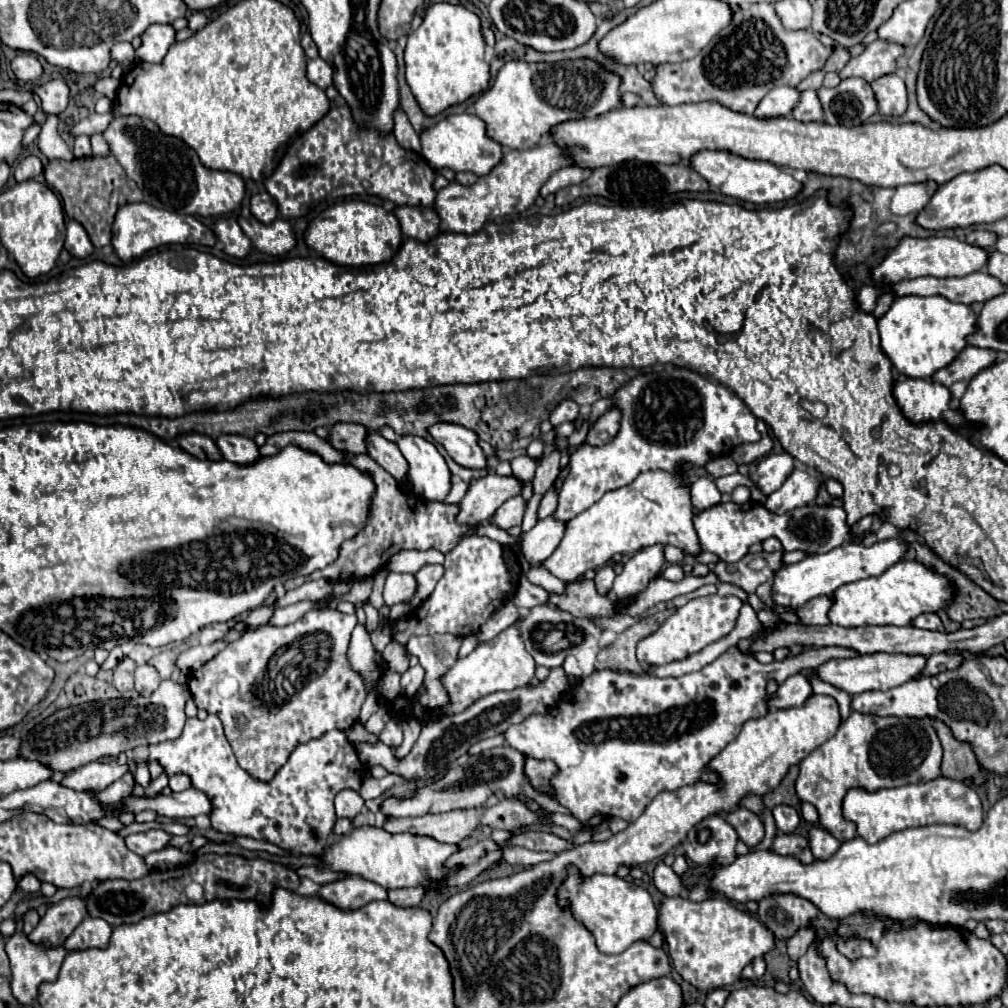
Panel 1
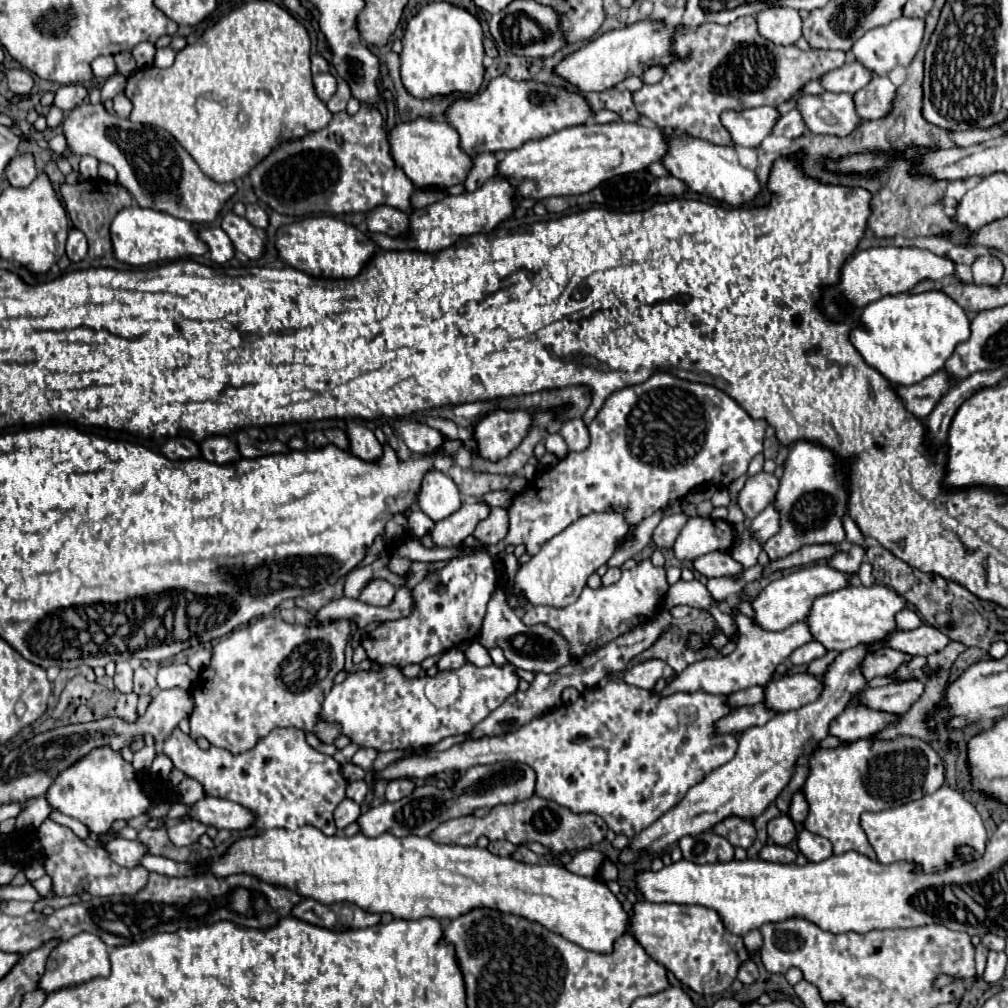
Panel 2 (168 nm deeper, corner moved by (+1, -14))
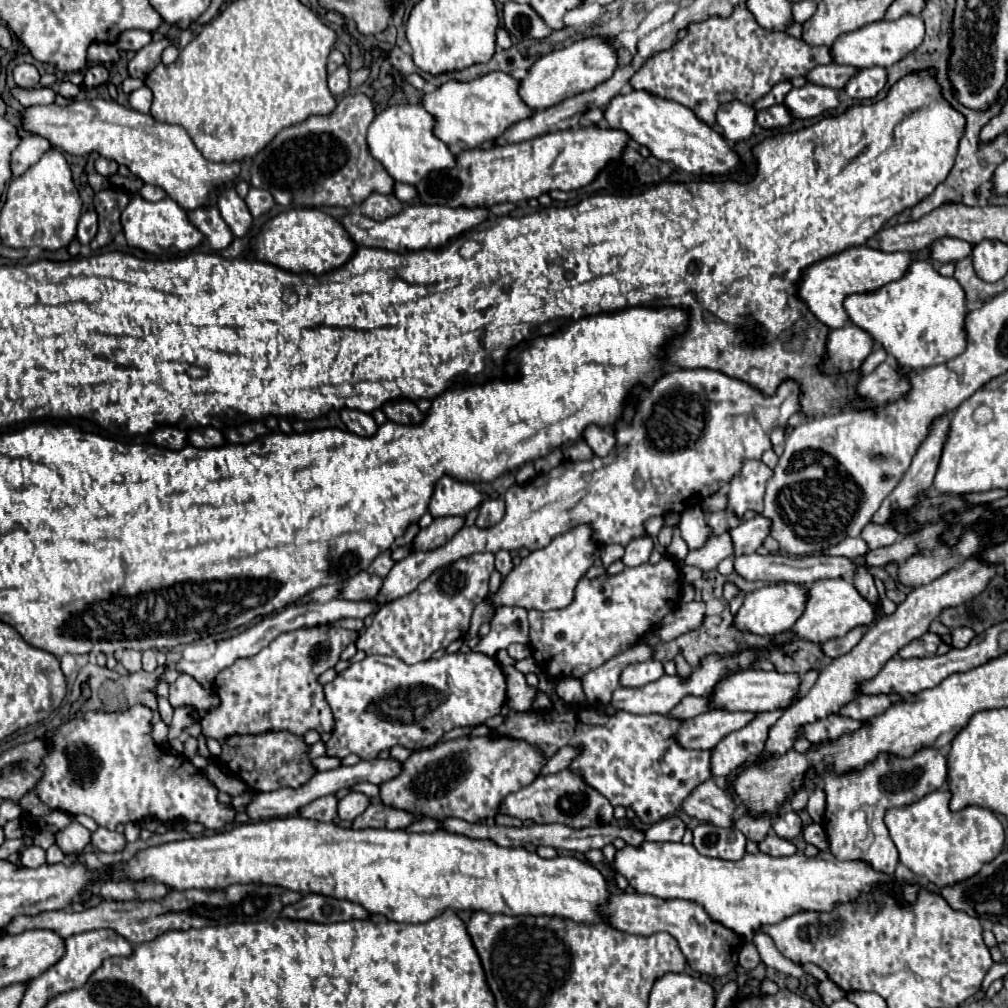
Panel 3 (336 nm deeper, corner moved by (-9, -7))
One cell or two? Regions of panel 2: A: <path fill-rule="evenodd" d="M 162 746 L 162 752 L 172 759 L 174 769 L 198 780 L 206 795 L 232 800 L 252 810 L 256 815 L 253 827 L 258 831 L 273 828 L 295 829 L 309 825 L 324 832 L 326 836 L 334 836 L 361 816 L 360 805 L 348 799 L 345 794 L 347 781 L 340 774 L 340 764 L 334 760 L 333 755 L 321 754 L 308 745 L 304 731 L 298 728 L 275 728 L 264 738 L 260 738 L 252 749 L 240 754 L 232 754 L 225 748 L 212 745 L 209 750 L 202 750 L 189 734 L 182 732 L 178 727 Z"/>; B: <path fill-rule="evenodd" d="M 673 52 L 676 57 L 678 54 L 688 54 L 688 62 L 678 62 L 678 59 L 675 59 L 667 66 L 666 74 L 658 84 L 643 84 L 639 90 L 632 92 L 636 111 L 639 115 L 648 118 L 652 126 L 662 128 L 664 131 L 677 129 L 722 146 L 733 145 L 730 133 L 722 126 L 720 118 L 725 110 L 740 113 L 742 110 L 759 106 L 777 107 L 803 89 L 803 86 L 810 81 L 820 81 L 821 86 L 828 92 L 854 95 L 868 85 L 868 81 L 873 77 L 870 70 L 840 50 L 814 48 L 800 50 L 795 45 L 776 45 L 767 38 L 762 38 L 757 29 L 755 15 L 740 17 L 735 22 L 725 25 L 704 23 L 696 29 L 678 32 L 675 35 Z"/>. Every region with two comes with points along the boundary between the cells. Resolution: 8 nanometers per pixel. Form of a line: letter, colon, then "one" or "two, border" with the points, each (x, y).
A: two, border (346, 798), (332, 813), (335, 828), (338, 831)
B: two, border (849, 57), (840, 67), (827, 71), (819, 80)

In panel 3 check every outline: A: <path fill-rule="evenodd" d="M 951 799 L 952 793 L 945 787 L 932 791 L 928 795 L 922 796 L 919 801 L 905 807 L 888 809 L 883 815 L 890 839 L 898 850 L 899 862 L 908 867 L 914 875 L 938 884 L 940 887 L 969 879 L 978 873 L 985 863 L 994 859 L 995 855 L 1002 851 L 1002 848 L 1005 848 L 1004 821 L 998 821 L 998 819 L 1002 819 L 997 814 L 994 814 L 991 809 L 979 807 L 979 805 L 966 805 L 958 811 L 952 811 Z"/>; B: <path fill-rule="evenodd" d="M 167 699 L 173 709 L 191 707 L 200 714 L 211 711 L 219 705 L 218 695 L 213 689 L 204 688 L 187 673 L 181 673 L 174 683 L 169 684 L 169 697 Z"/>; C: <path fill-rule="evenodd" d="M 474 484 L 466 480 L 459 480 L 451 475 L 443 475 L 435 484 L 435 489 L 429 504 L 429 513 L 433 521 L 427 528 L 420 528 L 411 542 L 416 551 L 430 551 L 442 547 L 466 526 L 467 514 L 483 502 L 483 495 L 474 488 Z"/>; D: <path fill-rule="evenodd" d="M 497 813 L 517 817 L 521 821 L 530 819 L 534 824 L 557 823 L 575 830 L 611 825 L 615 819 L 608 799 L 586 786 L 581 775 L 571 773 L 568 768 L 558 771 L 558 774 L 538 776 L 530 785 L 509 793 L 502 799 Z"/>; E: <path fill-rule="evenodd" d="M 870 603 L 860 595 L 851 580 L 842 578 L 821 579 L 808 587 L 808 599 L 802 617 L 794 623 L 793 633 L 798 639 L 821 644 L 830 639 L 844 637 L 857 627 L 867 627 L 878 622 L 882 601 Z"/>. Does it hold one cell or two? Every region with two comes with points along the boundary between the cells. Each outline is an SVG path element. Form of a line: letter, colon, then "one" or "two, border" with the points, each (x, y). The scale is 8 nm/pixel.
A: one
B: one
C: two, border (466, 516), (454, 514), (433, 518)
D: one
E: one

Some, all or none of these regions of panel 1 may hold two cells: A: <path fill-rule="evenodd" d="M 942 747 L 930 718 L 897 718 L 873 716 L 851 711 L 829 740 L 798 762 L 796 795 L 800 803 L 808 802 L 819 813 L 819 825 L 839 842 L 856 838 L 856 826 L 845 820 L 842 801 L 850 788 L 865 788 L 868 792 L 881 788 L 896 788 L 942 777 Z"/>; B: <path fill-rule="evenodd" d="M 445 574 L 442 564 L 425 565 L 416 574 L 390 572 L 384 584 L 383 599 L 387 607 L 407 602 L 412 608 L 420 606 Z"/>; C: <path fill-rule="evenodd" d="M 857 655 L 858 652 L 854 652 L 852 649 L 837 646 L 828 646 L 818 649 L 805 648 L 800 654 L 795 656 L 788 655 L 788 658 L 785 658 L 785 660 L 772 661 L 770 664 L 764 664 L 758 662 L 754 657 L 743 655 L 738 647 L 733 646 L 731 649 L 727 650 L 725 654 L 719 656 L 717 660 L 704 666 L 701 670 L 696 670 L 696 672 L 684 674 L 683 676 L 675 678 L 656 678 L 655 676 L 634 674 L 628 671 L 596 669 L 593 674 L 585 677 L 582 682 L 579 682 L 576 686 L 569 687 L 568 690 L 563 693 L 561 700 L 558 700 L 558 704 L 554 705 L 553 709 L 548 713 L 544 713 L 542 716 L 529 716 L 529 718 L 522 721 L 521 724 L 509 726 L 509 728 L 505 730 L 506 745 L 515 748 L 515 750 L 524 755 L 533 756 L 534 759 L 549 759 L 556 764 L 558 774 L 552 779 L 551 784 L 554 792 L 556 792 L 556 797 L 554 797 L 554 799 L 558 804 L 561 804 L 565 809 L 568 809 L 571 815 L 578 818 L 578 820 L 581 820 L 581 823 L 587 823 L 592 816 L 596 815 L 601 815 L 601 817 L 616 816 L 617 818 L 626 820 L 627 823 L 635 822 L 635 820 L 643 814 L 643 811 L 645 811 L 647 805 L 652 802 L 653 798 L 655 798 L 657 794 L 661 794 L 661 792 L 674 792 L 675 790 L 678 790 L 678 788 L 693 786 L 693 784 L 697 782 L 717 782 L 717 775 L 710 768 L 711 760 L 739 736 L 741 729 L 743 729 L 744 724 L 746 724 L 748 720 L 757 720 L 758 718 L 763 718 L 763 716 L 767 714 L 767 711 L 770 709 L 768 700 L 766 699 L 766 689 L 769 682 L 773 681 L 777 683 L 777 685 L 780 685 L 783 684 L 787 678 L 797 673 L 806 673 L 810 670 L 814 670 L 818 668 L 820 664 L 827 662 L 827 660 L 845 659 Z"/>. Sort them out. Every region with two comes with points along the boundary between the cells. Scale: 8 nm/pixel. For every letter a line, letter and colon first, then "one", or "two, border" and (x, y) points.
A: one
B: two, border (415, 575), (414, 577), (417, 582), (416, 591), (408, 602)
C: one

